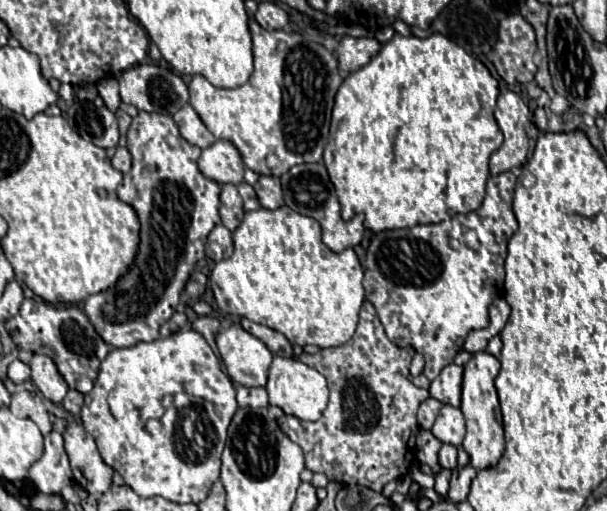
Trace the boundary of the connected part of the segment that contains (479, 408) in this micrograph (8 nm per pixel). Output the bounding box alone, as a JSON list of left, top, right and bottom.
[461,351,505,469]

